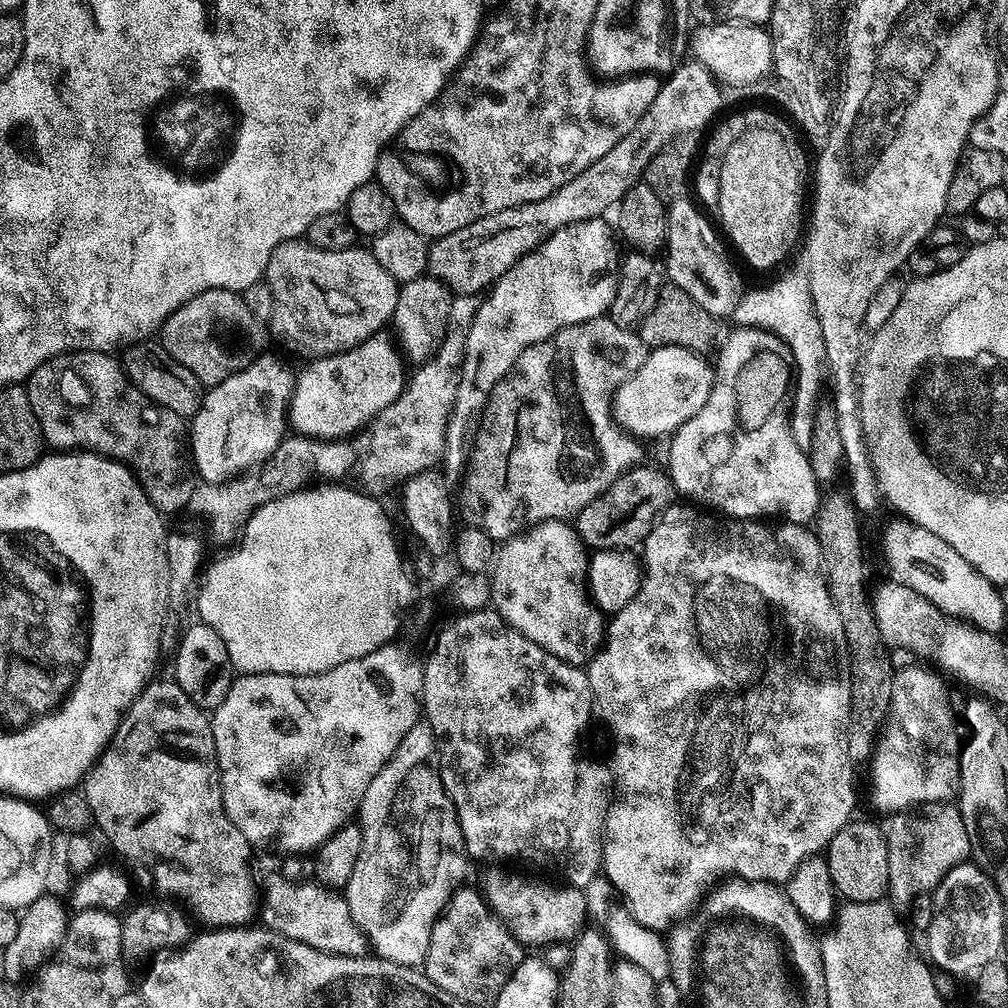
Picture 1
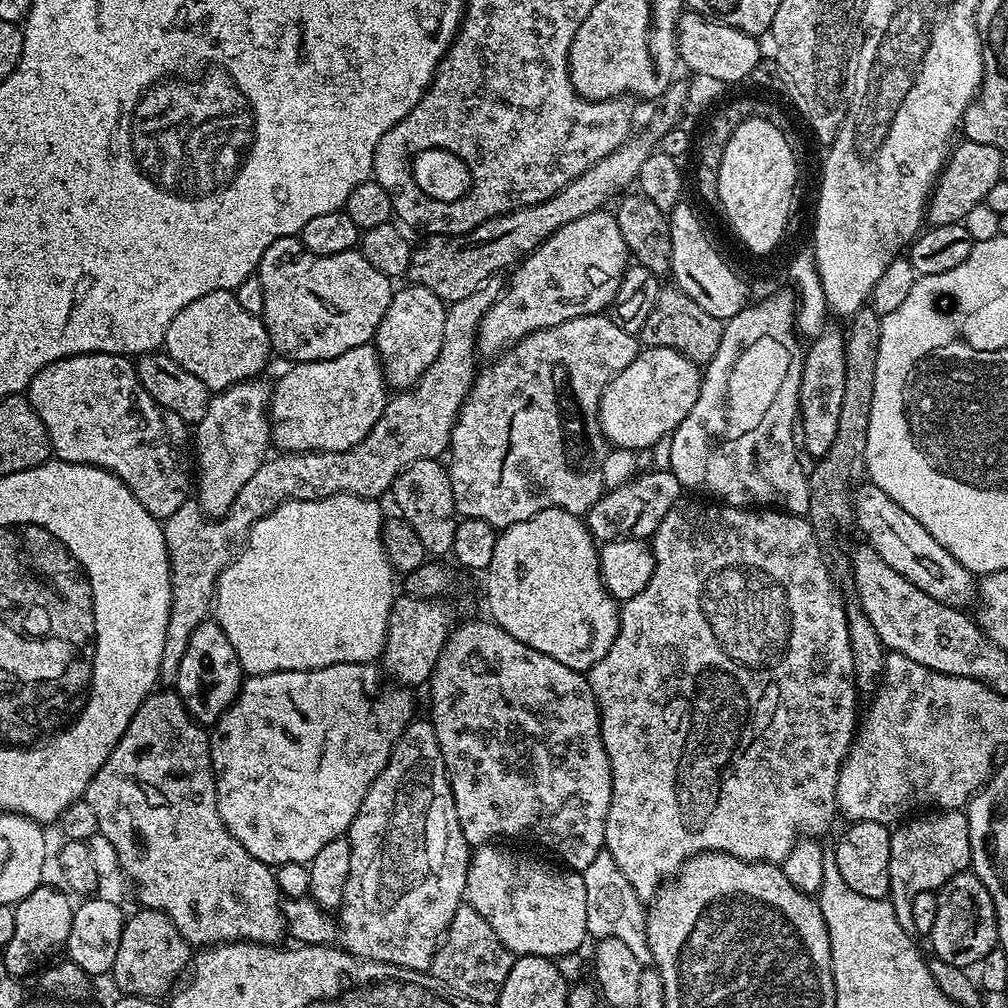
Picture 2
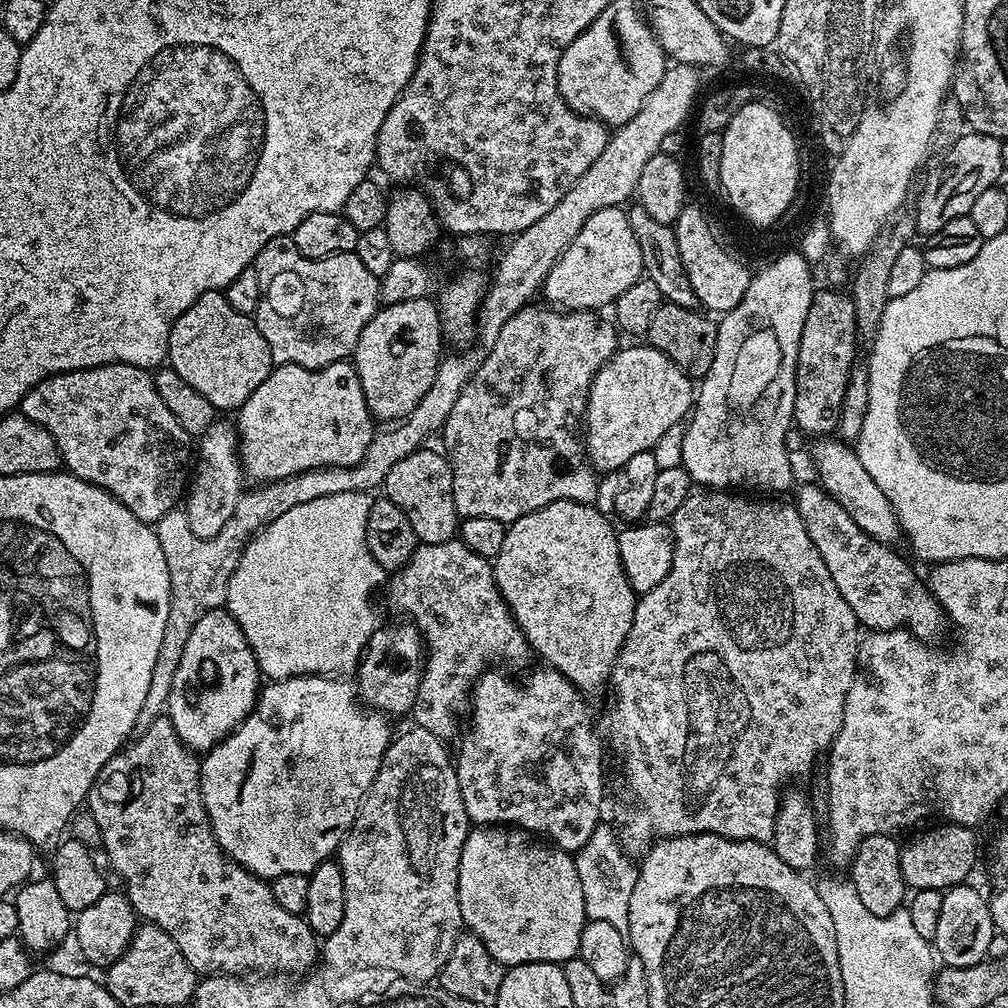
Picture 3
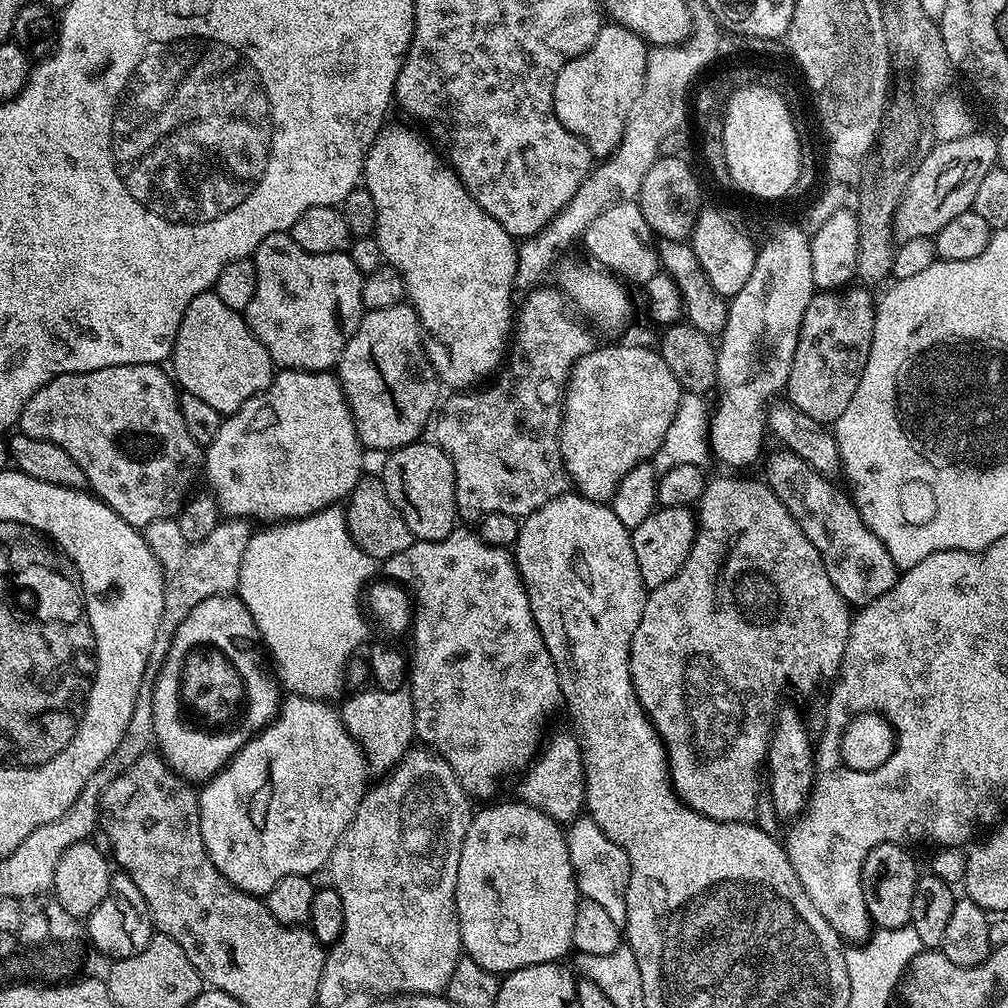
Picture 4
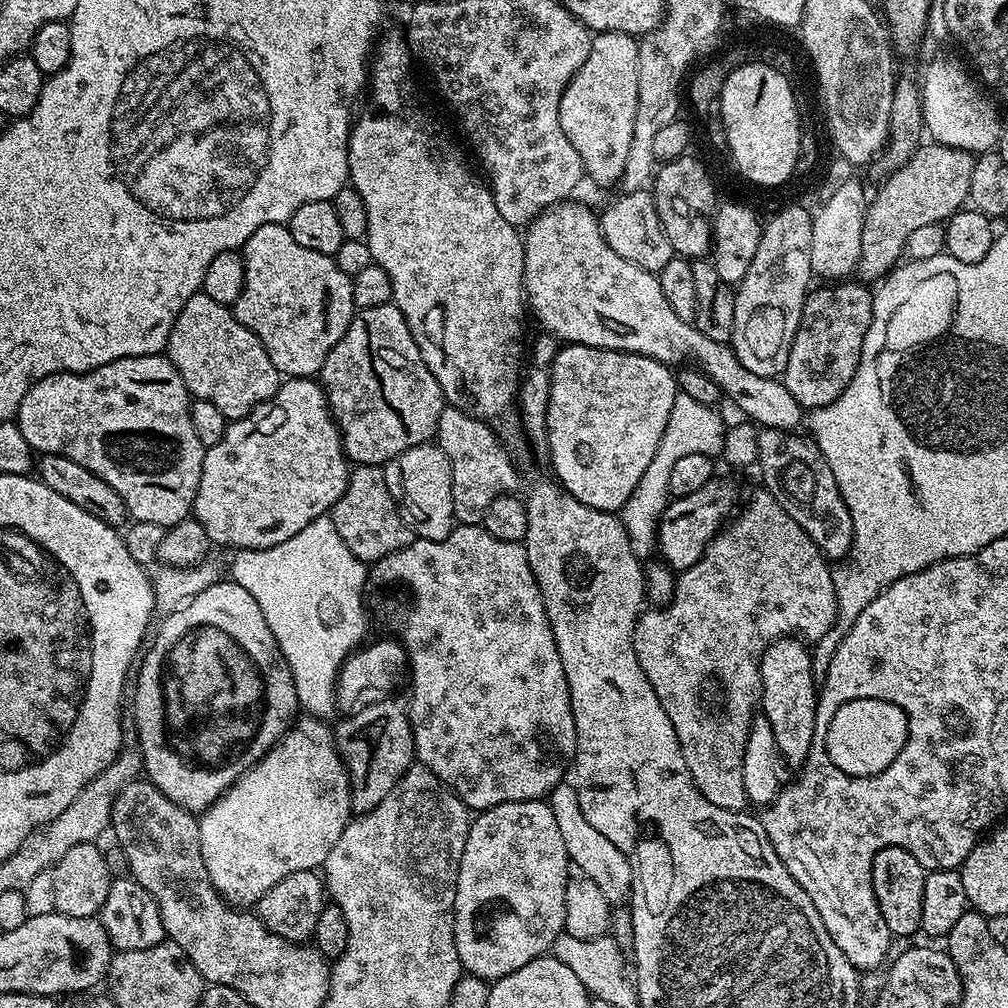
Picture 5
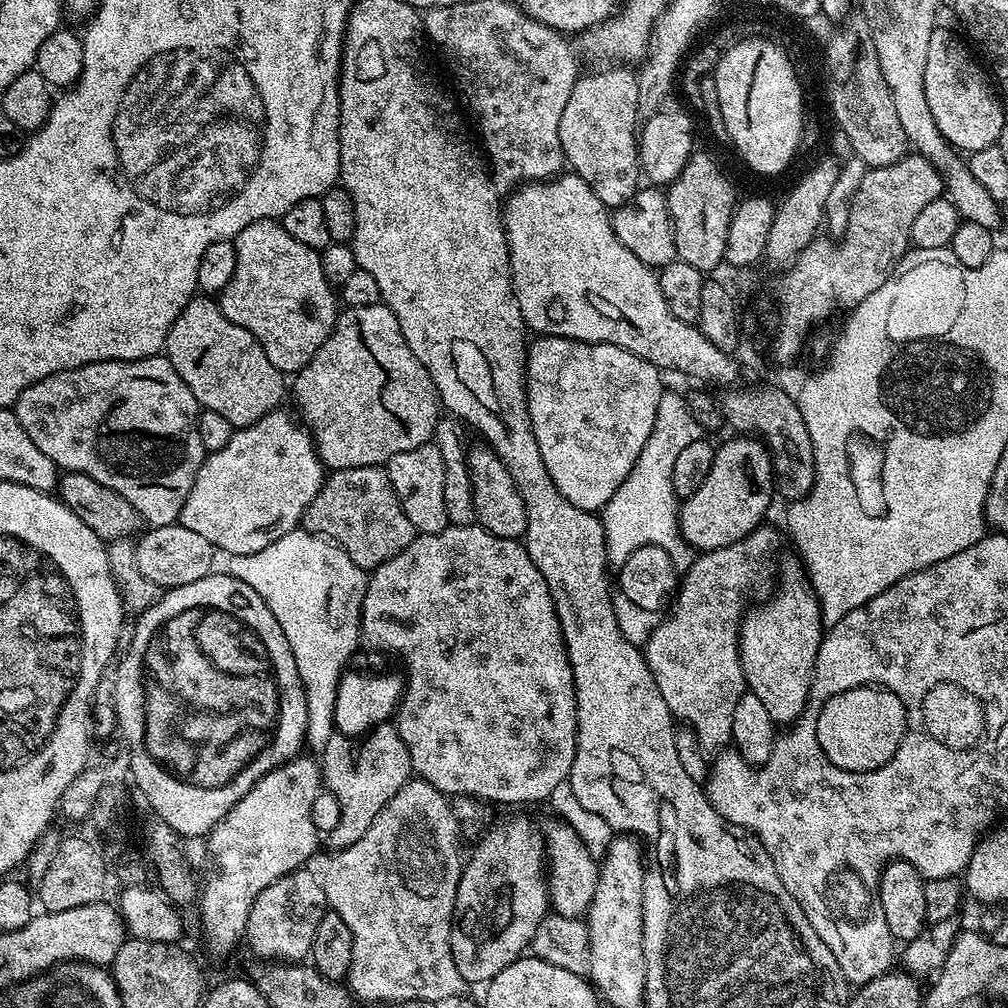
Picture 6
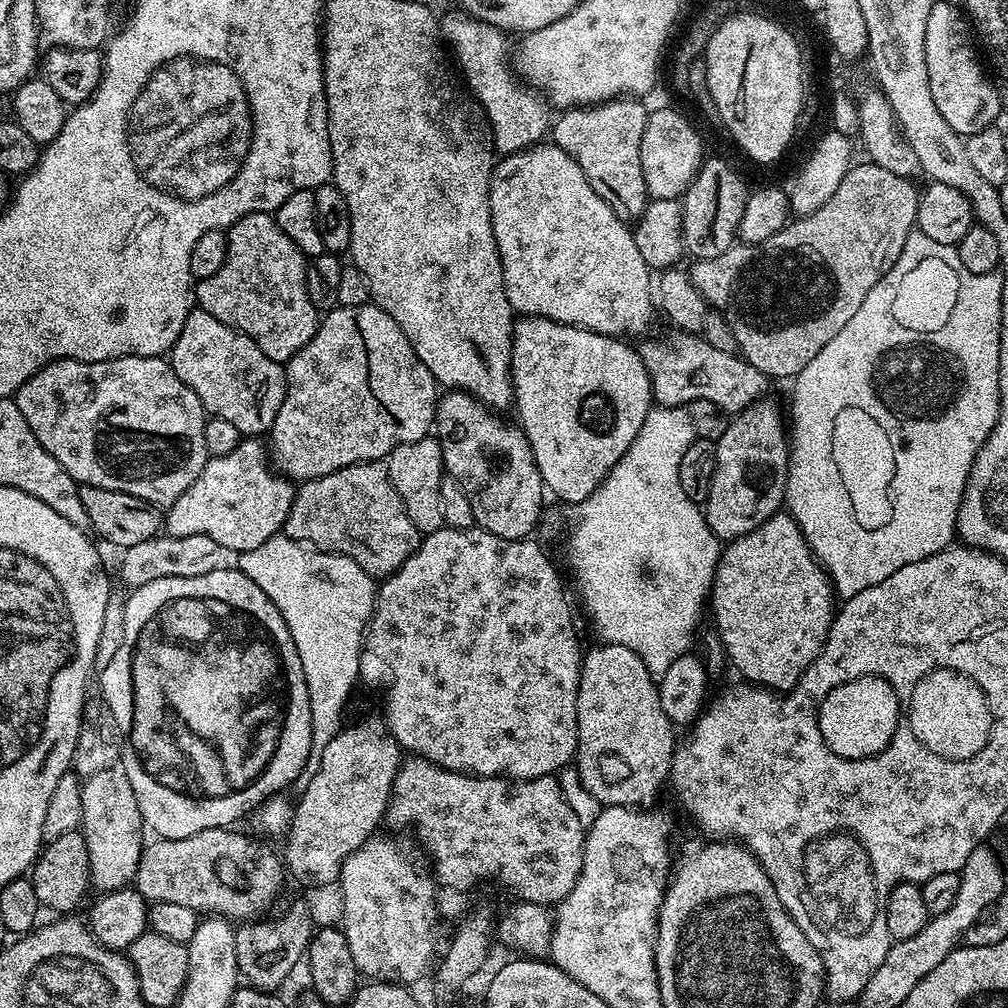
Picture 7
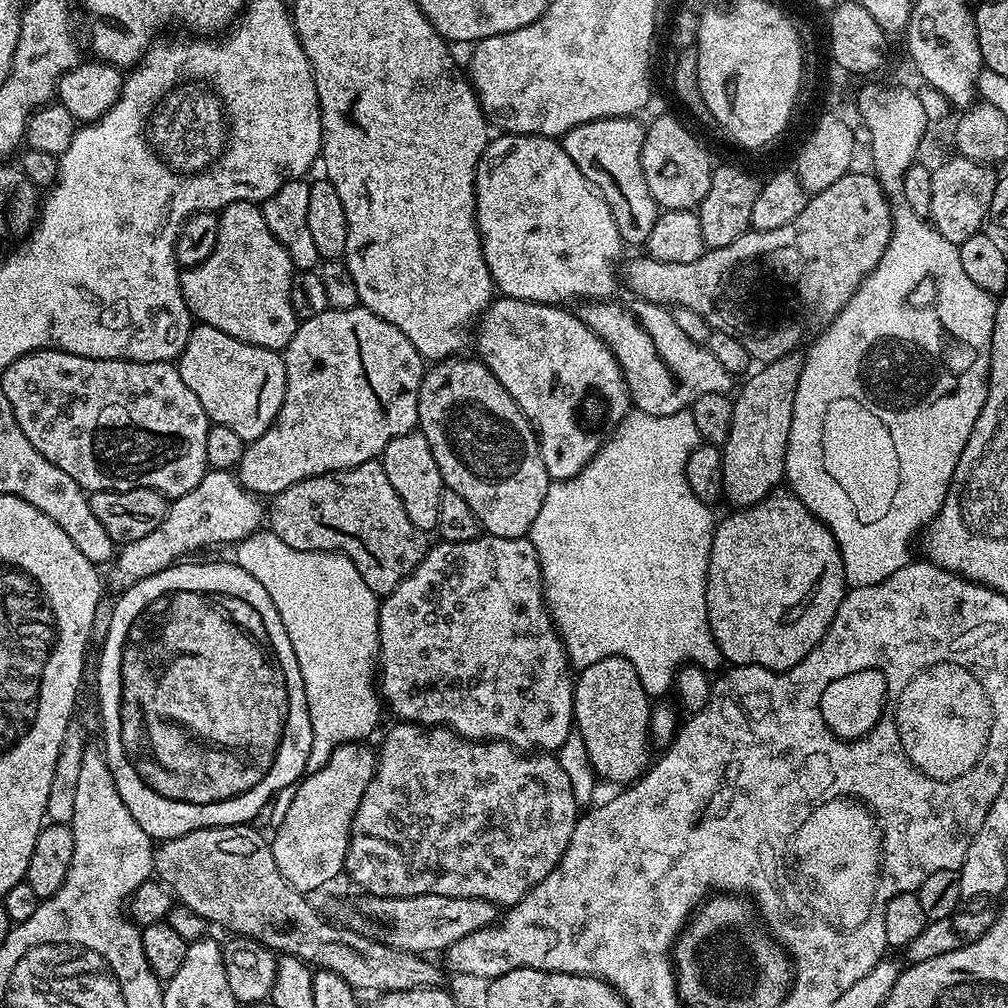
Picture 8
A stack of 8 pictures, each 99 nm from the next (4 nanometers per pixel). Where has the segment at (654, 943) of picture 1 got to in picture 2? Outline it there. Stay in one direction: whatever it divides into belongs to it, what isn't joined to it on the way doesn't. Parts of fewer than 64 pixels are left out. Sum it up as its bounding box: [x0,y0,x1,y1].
[582,851,652,966]

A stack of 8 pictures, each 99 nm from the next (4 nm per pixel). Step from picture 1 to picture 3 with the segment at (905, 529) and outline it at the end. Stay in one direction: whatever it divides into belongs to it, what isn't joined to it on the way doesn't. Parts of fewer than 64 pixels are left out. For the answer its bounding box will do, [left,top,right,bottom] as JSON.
[811,438,902,546]

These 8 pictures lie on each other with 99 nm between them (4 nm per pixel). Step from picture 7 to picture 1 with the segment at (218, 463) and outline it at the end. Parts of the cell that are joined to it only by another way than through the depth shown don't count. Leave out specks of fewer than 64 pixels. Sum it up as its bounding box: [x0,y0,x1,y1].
[287,334,406,442]

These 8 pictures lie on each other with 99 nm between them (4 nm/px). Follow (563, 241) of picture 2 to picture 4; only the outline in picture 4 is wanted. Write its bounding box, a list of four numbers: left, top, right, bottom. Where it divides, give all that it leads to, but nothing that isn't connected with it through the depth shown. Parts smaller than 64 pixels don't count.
[582,203,661,286]

